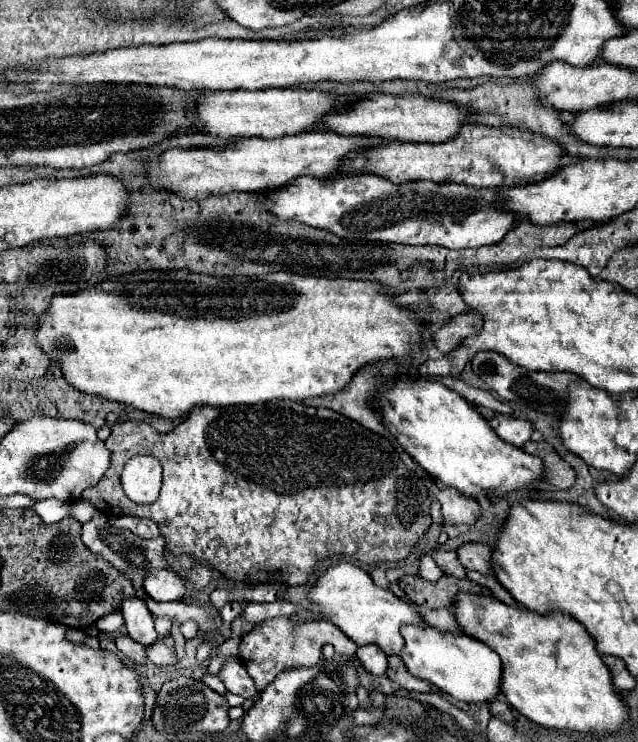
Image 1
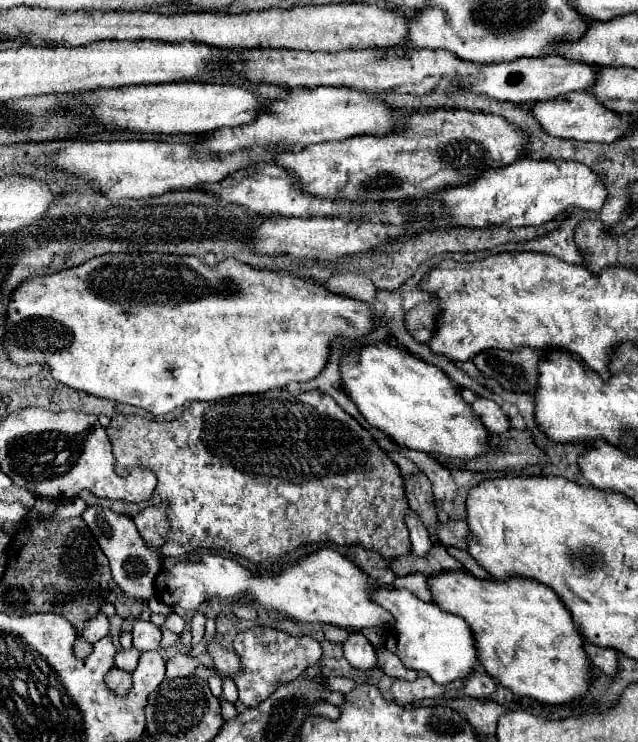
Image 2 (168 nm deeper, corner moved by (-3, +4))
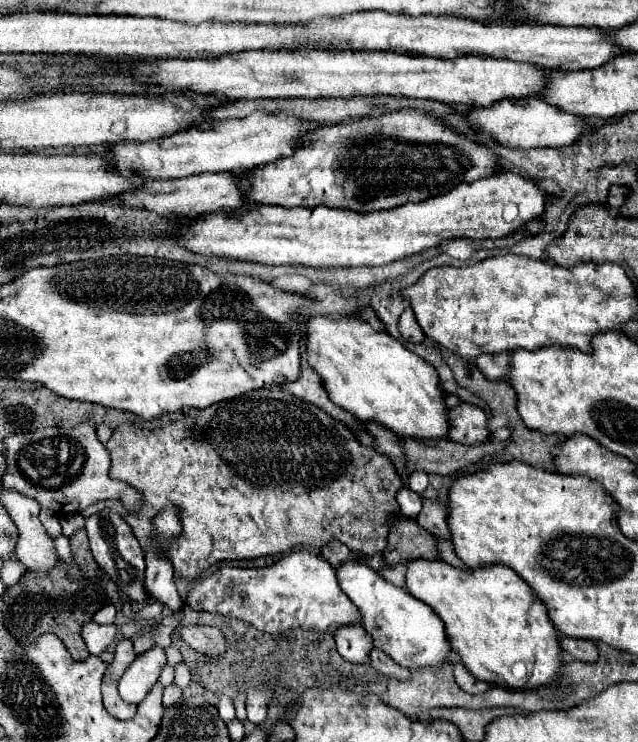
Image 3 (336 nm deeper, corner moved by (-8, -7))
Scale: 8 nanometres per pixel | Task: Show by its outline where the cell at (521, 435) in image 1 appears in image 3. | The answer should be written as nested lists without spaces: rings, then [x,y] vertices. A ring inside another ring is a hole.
[[[461,403],[455,409],[449,409],[449,439],[457,443],[485,443],[491,437],[487,425],[487,413],[469,403]]]

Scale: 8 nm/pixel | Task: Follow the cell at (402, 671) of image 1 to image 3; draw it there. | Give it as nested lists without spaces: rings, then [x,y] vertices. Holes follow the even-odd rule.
[[[373,649],[369,659],[371,659],[371,665],[373,665],[379,673],[383,673],[385,677],[393,677],[393,679],[401,679],[401,681],[405,681],[405,679],[409,679],[409,675],[411,675],[409,669],[399,667],[397,663],[393,663],[393,659],[389,659],[383,651]]]

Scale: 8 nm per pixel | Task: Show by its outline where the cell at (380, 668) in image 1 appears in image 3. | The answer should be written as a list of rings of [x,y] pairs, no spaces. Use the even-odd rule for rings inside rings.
[[[361,625],[337,629],[335,643],[337,643],[339,655],[349,663],[355,663],[355,665],[369,663],[369,651],[373,649],[373,639],[365,635],[365,629]]]

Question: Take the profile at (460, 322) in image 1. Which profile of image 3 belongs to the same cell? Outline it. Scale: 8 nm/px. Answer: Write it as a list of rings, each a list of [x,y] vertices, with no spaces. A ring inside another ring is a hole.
[[[405,309],[405,313],[401,315],[399,331],[401,331],[405,341],[411,341],[411,343],[423,343],[425,341],[425,333],[421,331],[421,327],[419,327],[411,309]]]

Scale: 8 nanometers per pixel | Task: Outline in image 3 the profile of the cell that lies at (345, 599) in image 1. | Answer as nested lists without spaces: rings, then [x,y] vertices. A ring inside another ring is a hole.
[[[295,551],[263,569],[221,567],[195,581],[185,603],[193,611],[223,613],[243,619],[265,633],[285,633],[291,629],[335,633],[339,627],[361,625],[361,615],[357,615],[353,601],[337,583],[337,571],[329,561],[309,551]]]

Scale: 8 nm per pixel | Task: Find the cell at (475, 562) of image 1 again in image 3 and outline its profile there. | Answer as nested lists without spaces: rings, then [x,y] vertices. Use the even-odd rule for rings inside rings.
[[[423,499],[423,509],[419,513],[417,523],[421,527],[425,527],[425,531],[429,531],[431,535],[445,539],[445,541],[451,541],[449,527],[447,527],[447,509],[441,503]]]

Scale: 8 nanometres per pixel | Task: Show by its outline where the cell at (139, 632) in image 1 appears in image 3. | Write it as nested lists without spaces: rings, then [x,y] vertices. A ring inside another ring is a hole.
[[[153,647],[137,655],[135,663],[125,671],[125,675],[119,681],[119,695],[127,703],[139,705],[149,693],[151,685],[159,679],[159,673],[165,663],[167,663],[167,657],[163,647]]]

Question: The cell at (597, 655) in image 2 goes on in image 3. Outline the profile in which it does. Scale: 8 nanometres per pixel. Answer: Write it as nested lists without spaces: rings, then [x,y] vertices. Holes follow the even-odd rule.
[[[561,635],[561,645],[577,661],[593,663],[593,659],[597,659],[597,645],[593,641],[581,641],[581,639],[577,641],[577,639]]]

